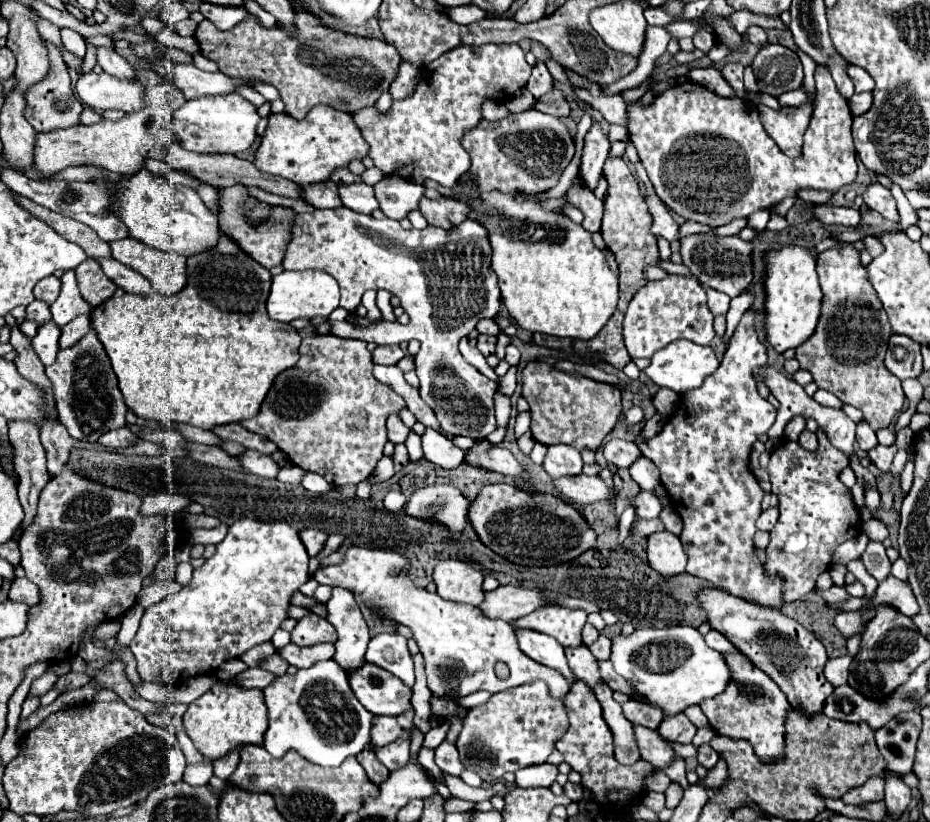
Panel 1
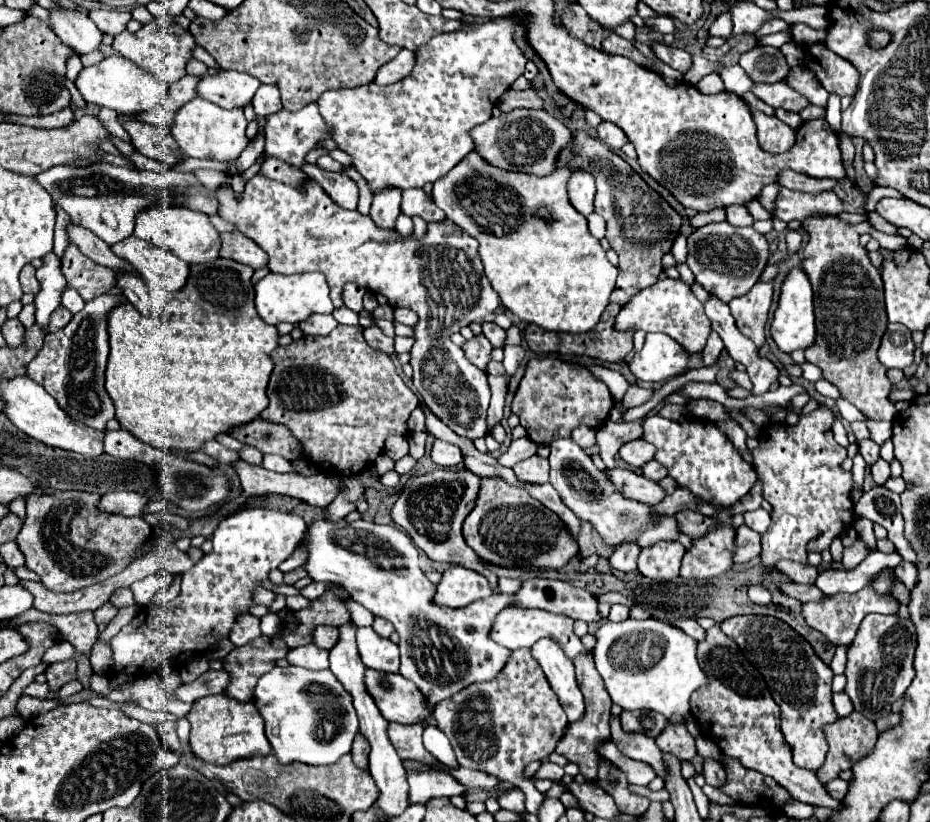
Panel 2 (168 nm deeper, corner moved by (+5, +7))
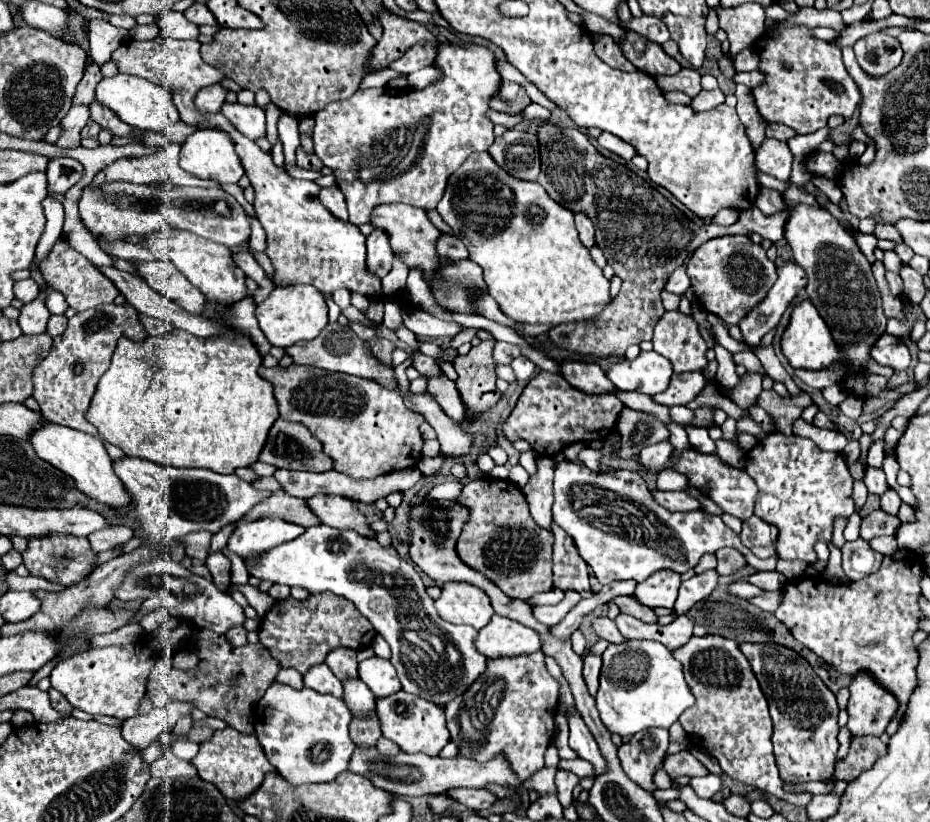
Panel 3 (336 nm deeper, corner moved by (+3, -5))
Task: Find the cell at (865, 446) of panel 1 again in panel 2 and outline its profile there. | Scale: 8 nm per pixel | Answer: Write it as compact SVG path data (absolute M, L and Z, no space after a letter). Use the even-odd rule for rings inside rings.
M871 438L859 440L859 452L861 452L861 456L865 458L865 462L871 466L871 464L879 458L879 444L873 442Z

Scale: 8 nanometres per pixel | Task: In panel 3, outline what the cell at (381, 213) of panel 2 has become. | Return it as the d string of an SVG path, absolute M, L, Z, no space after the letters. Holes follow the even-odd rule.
M373 230L367 236L367 258L365 258L367 272L371 272L375 278L383 278L385 274L389 274L391 262L393 254L391 246L387 246L387 238L383 238L379 230Z

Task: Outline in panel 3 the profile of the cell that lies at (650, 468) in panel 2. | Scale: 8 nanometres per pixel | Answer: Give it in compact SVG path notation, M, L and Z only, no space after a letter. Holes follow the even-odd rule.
M661 470L657 478L657 488L659 490L687 490L687 476L677 472L677 470Z

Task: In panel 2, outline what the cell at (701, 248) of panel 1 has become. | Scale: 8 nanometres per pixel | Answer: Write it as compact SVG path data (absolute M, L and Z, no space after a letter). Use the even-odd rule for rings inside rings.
M729 222L707 224L697 228L687 238L687 266L695 274L695 280L709 292L717 294L723 302L733 300L735 296L747 294L753 288L767 264L769 244L763 234L749 228L737 228Z

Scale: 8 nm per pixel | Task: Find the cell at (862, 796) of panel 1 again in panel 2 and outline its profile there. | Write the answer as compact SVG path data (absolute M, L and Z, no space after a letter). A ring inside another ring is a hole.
M837 778L837 780L829 782L825 788L829 790L829 794L831 794L833 798L837 798L837 800L843 800L843 798L845 798L845 794L849 792L849 782L845 782L845 780Z

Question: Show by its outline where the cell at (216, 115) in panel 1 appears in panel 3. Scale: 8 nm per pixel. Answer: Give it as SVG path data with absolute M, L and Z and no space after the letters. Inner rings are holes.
M197 130L181 148L181 168L197 178L211 178L219 184L235 184L243 176L233 142L221 130Z

